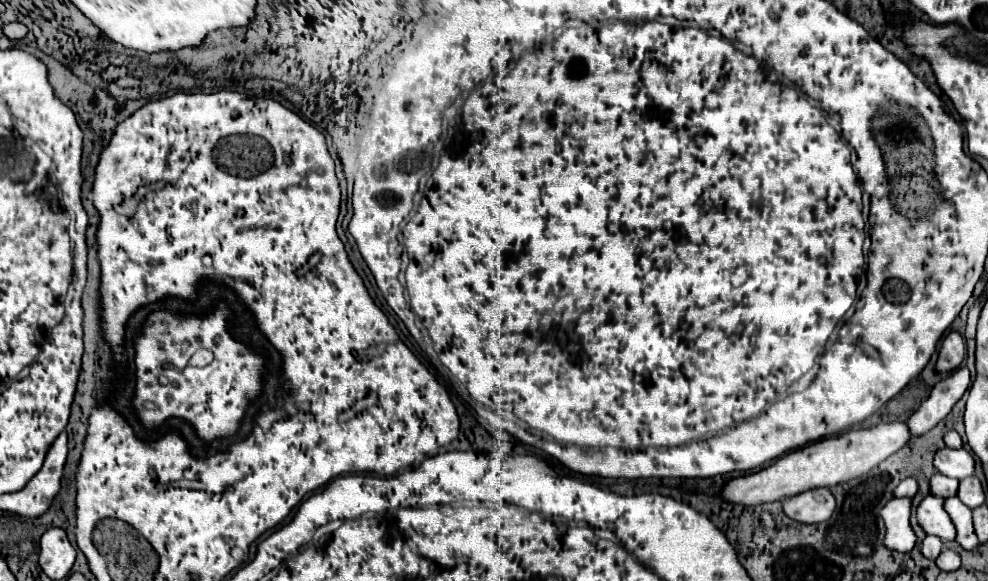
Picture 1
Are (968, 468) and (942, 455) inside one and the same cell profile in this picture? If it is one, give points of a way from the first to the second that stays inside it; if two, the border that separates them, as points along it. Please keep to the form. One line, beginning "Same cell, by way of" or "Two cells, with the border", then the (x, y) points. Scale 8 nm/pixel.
Same cell, by way of (957, 458)

